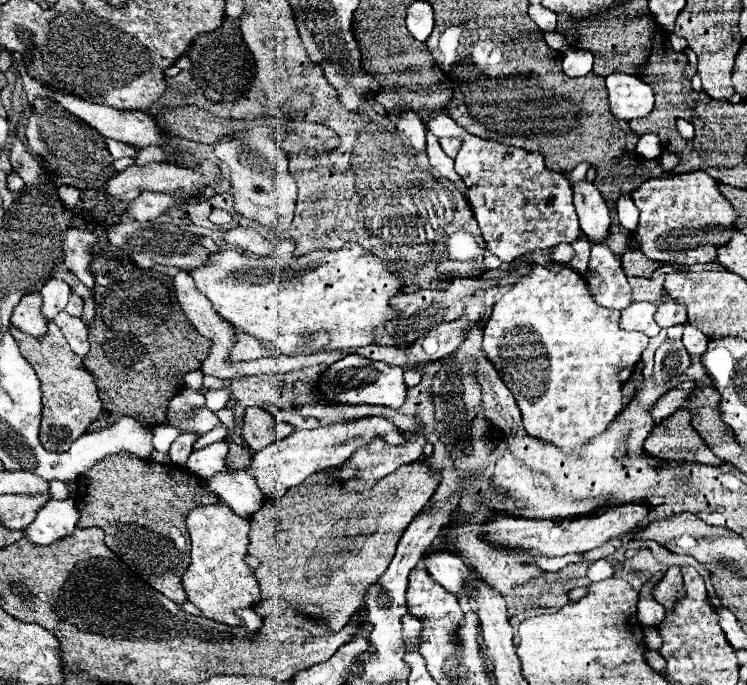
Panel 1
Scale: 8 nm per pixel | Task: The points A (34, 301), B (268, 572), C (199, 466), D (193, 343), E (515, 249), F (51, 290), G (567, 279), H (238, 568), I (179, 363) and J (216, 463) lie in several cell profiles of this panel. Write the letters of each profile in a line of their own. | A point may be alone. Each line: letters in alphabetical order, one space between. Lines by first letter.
A
B
C J
D I
E
F
G
H

